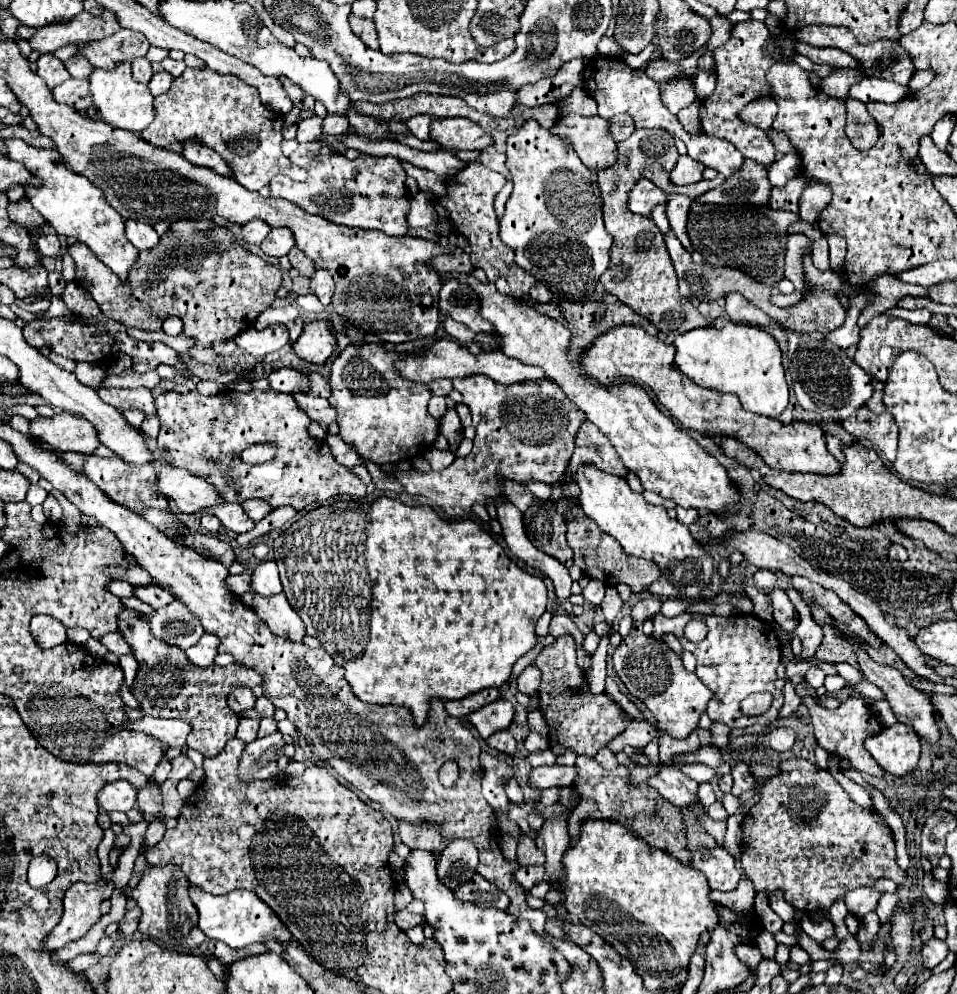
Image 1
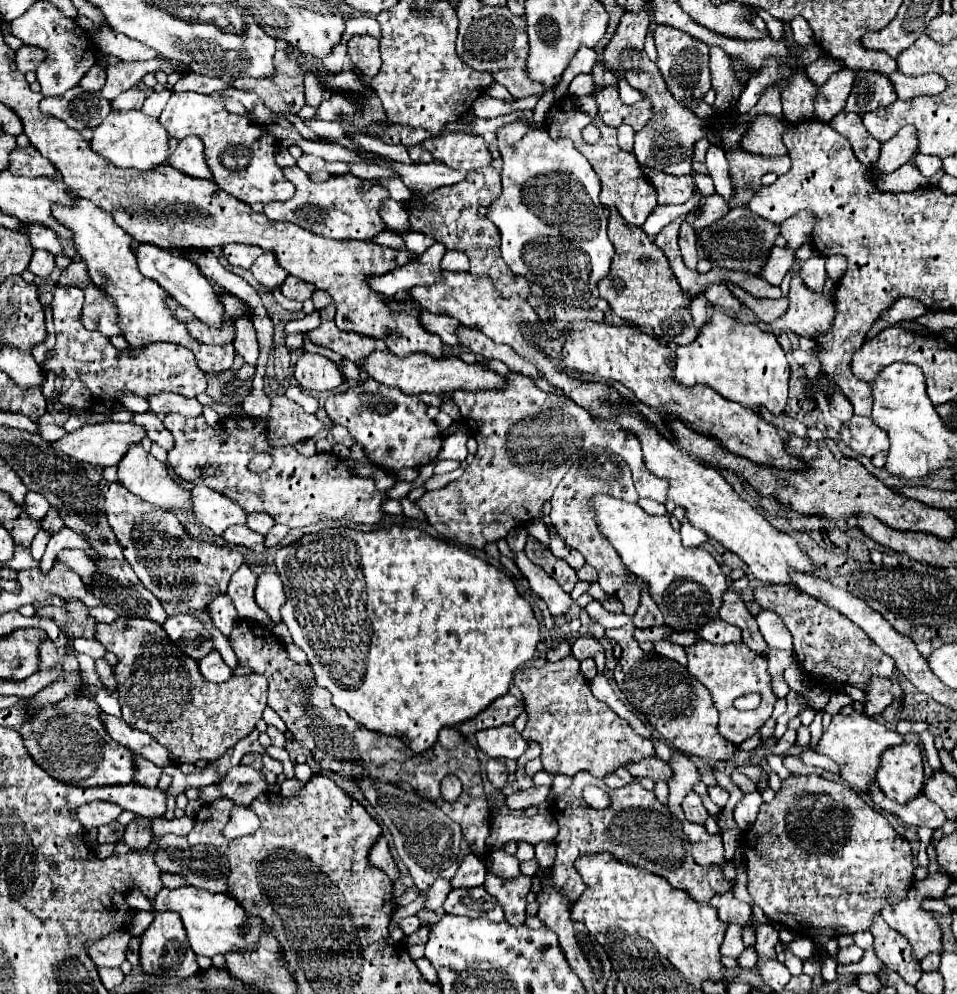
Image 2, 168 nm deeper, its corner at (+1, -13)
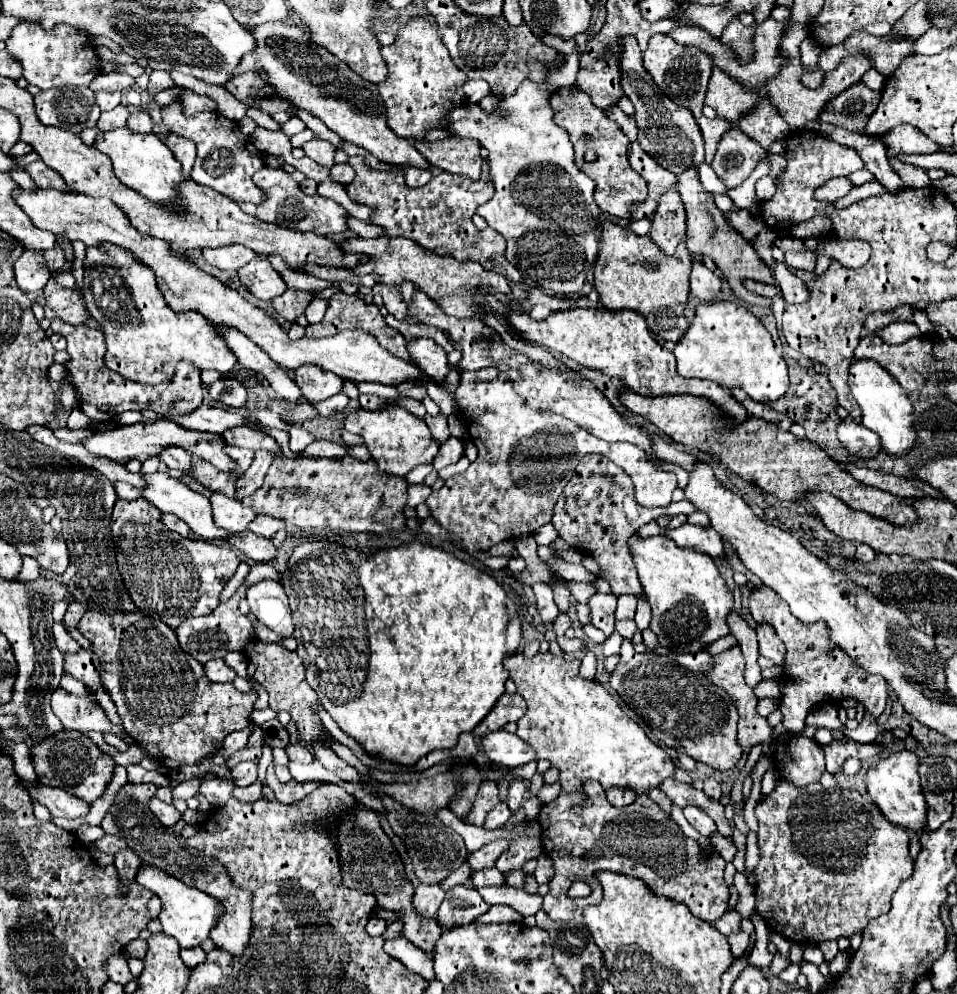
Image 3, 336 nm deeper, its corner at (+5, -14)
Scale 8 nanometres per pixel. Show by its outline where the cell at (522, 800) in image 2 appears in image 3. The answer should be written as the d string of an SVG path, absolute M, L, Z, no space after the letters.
M500 802L496 808L492 808L486 816L486 822L484 822L484 828L486 830L496 830L496 828L502 828L508 820L510 820L510 810L506 806L506 802Z

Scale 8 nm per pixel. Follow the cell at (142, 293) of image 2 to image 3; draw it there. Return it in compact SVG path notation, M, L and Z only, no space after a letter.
M102 244L100 248L88 248L86 260L84 260L84 300L86 310L94 320L100 322L102 332L106 334L106 356L104 364L112 370L124 376L126 380L134 380L140 384L164 384L174 378L178 362L188 362L196 366L198 370L218 370L218 372L230 372L238 360L234 360L234 352L226 348L226 340L214 332L210 322L198 314L198 312L182 312L176 314L168 308L160 288L156 286L154 272L146 266L142 266L130 252L124 248Z

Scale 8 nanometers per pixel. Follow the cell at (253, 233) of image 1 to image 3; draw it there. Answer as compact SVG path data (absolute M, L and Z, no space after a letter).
M222 246L222 248L202 248L202 256L208 264L220 270L238 270L256 254L250 252L250 248L242 248L242 246L230 246L230 248Z

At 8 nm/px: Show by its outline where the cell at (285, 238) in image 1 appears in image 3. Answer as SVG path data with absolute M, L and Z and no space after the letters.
M254 256L254 260L242 266L238 278L258 300L274 300L286 290L282 276L262 256Z

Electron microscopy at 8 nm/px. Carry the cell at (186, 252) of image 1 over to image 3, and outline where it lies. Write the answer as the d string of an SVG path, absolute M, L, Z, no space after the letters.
M54 278L48 280L48 284L44 286L44 298L46 298L46 306L64 322L78 326L84 324L88 318L88 310L84 308L82 296L76 288L62 288Z

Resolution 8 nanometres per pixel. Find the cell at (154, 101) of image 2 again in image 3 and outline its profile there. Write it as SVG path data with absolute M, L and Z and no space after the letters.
M136 110L130 114L128 124L126 124L132 132L140 132L140 134L150 134L152 132L152 120L144 110Z

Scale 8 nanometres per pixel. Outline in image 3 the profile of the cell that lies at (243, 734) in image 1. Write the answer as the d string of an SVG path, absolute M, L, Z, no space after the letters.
M240 762L234 770L232 770L232 780L236 786L250 786L258 780L256 774L256 764L254 762Z

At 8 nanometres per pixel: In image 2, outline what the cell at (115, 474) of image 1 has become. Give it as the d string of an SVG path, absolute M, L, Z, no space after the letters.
M102 479L98 483L104 497L108 523L124 551L126 561L138 579L160 599L168 615L186 613L188 609L204 609L218 593L226 591L230 577L244 563L240 551L228 545L192 539L172 511L162 511L126 491L116 481Z

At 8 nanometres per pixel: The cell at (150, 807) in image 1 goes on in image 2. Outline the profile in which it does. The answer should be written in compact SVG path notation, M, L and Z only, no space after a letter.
M134 817L124 831L122 841L132 847L132 849L142 849L152 841L152 819L142 819L142 817Z

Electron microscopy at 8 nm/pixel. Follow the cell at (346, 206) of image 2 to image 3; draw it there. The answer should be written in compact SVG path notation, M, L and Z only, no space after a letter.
M264 166L262 170L258 170L254 174L254 184L258 184L258 188L264 188L266 192L266 200L264 204L258 206L256 210L256 218L262 222L270 222L270 224L278 224L290 230L300 230L300 232L314 232L318 236L332 236L338 232L348 230L344 216L346 210L342 210L340 204L322 198L318 194L308 196L300 190L300 186L290 178L288 172L284 172L282 168L268 168Z

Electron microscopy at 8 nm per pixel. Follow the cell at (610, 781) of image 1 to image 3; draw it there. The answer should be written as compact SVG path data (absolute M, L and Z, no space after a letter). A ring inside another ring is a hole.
M588 782L584 790L570 794L562 792L554 802L544 804L538 820L542 824L544 852L552 858L556 868L556 874L548 884L550 892L544 896L544 910L554 922L582 922L588 898L572 900L566 892L574 880L584 880L590 886L598 884L594 872L600 870L640 878L656 896L686 904L696 918L710 924L714 924L728 908L730 892L724 884L726 864L722 856L712 856L710 862L704 864L700 860L700 844L686 838L678 824L648 796L640 796L634 804L618 810L608 804L604 788L598 782ZM574 804L582 806L578 816L572 812Z

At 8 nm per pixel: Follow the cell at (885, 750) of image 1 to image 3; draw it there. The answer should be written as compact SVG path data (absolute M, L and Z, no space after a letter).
M900 750L870 766L866 774L866 790L874 804L882 810L884 818L890 820L892 824L916 832L922 832L926 828L926 800L920 788L918 756L914 752Z

